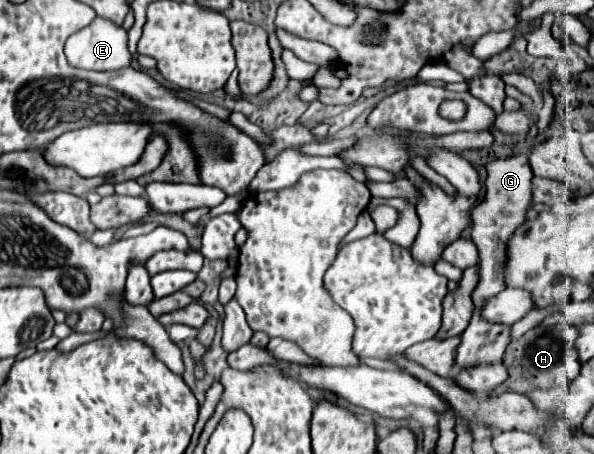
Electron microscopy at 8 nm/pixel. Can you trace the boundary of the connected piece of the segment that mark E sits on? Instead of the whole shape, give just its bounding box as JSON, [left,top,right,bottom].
[65,17,131,71]

